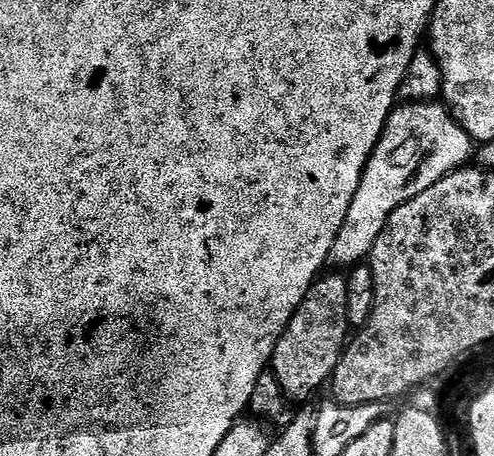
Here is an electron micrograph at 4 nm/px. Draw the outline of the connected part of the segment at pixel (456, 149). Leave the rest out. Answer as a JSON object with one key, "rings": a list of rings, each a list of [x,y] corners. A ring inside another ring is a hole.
{"rings":[[[438,100],[429,101],[413,101],[410,103],[400,104],[398,107],[392,109],[387,125],[383,128],[383,138],[377,143],[377,147],[373,151],[373,155],[367,161],[365,171],[361,175],[361,183],[357,187],[357,195],[353,195],[353,203],[349,203],[349,215],[345,215],[345,223],[341,223],[341,231],[337,231],[337,239],[333,243],[333,251],[331,252],[329,261],[333,266],[347,265],[346,267],[354,267],[360,263],[366,262],[371,256],[373,251],[373,243],[377,243],[377,235],[381,235],[381,231],[385,231],[385,223],[389,223],[389,215],[393,215],[393,211],[397,211],[397,207],[401,207],[405,203],[409,203],[409,199],[413,199],[417,195],[421,195],[421,191],[429,191],[429,187],[433,187],[433,183],[437,183],[448,173],[455,172],[456,169],[464,168],[468,164],[467,161],[472,160],[473,142],[471,136],[468,135],[463,128],[459,125],[459,120],[455,114],[447,108],[446,104],[440,103]]]}

